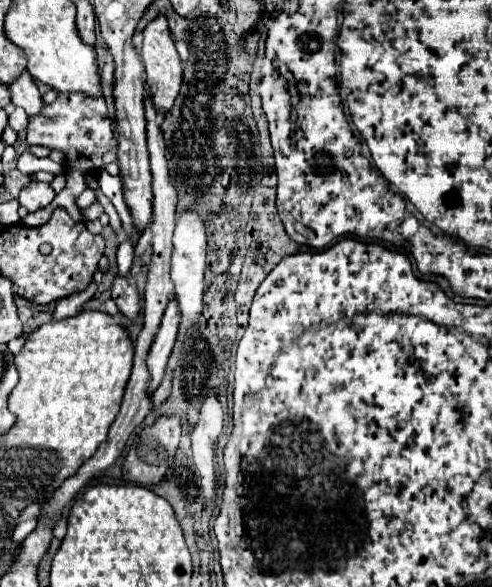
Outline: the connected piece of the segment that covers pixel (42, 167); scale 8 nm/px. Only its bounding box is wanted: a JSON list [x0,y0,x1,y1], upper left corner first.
[17,151,61,175]

